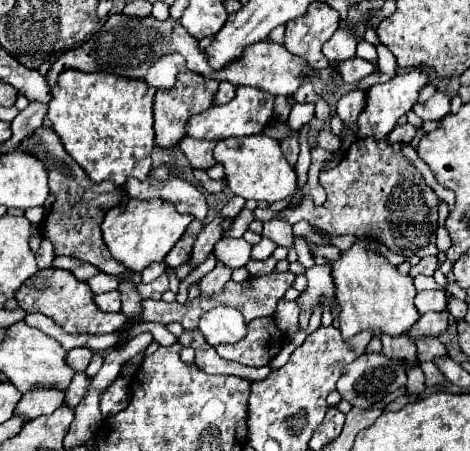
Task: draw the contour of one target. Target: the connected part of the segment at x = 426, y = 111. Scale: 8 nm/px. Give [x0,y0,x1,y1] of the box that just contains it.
[413,92,451,120]

